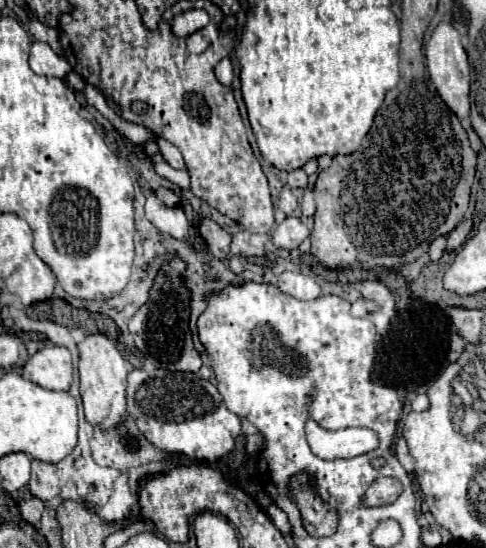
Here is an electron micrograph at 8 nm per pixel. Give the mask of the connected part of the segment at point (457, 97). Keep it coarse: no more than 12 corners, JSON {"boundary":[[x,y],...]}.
{"boundary":[[439,23],[425,45],[431,83],[469,117],[469,65],[459,33]]}

